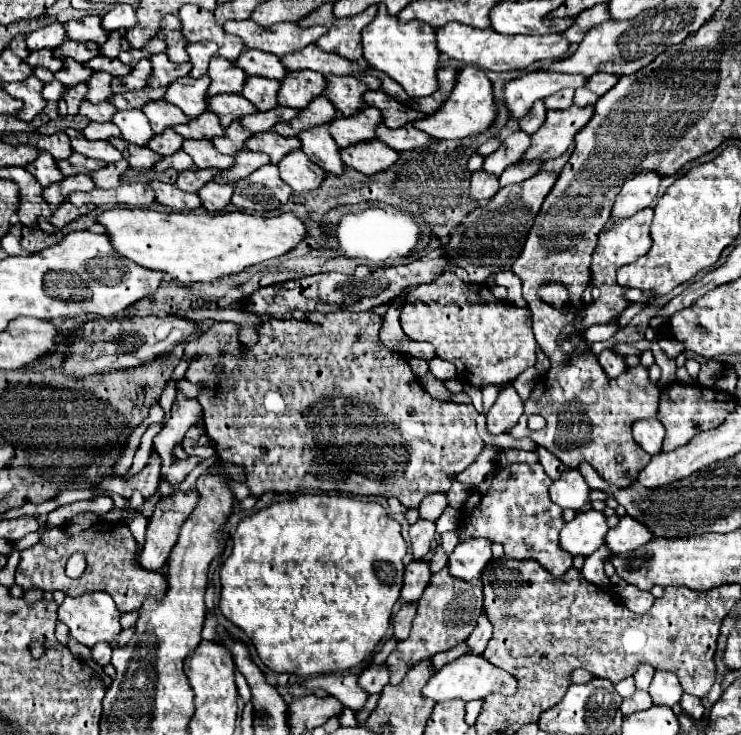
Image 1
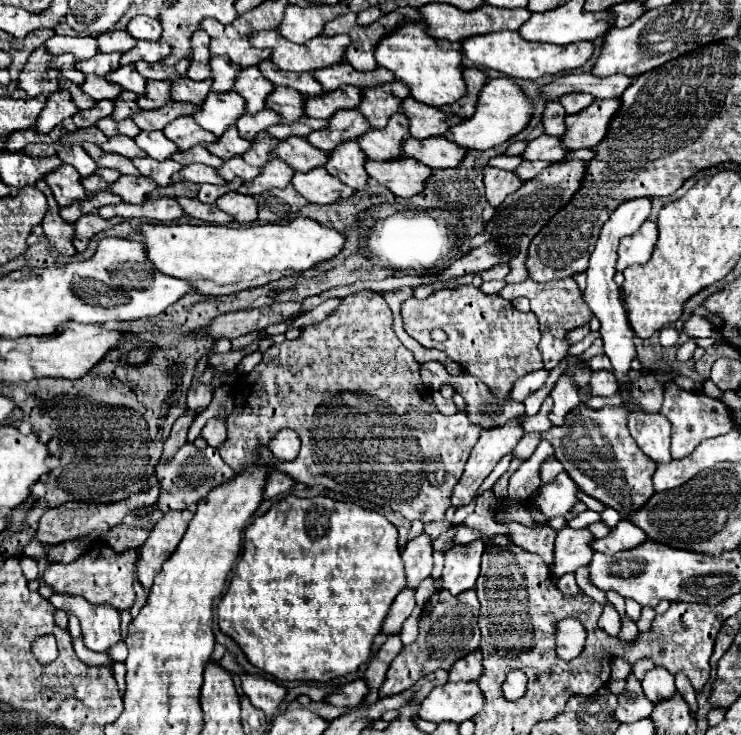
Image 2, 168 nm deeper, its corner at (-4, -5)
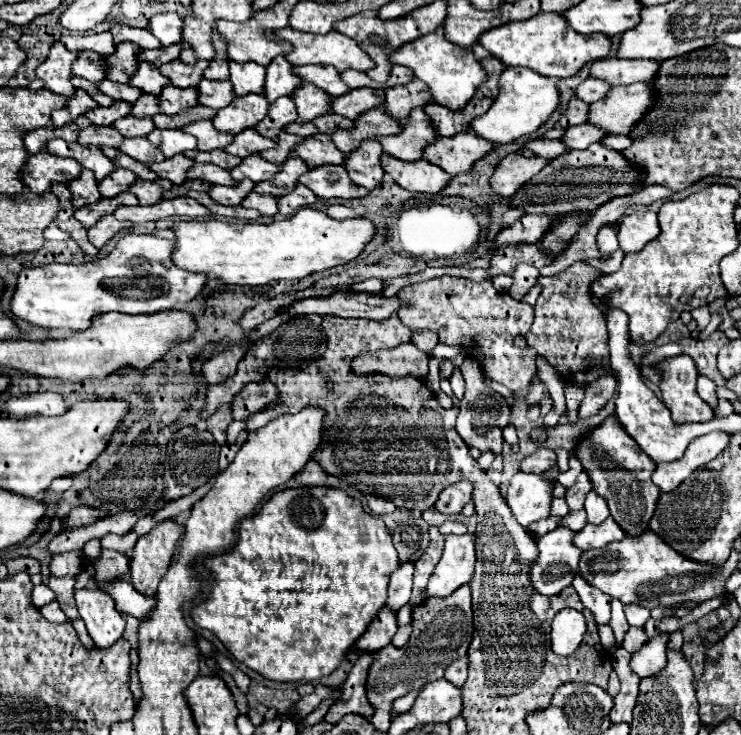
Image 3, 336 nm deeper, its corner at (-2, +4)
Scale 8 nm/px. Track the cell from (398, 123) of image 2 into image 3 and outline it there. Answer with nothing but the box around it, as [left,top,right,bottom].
[378,107,438,161]

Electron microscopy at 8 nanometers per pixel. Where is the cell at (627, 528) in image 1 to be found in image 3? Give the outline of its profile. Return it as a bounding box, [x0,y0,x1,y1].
[572,517,624,551]

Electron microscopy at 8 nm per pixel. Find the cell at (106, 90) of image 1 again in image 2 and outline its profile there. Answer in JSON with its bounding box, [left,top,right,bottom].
[112,92,138,122]

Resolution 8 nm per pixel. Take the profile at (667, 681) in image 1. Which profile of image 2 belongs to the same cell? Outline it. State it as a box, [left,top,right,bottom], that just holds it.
[642,668,678,704]

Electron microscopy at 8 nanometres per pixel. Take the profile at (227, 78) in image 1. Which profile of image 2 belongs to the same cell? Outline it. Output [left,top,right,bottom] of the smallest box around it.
[234,66,274,112]

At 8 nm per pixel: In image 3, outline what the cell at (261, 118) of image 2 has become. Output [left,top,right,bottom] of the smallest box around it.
[256,97,298,139]

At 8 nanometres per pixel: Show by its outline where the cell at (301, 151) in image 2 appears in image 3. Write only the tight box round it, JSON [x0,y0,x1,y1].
[294,135,346,169]

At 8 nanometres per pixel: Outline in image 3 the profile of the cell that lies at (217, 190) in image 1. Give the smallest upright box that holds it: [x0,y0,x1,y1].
[242,191,278,215]

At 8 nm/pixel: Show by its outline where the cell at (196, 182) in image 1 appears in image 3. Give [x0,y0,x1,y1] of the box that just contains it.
[208,179,254,205]

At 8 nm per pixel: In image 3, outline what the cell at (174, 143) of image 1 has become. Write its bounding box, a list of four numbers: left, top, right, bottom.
[184,151,242,171]

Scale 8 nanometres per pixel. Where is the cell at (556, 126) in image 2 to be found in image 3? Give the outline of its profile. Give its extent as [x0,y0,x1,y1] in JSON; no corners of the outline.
[560,97,590,129]

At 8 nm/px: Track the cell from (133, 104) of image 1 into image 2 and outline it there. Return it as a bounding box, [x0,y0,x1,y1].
[132,102,198,130]

